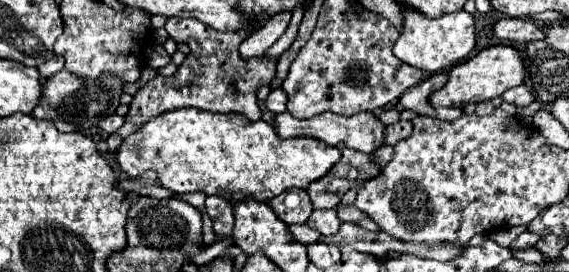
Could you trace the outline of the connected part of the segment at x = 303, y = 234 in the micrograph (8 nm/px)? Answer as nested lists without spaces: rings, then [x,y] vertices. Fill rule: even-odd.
[[[289,225],[289,231],[293,233],[293,237],[295,237],[295,241],[299,241],[299,243],[313,243],[313,241],[317,241],[319,237],[321,237],[321,233],[317,233],[317,231],[313,231],[309,225]]]

